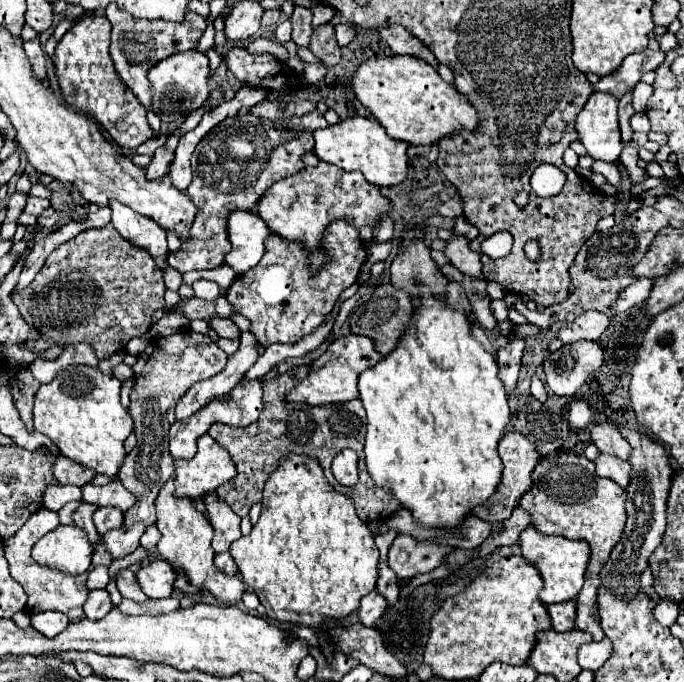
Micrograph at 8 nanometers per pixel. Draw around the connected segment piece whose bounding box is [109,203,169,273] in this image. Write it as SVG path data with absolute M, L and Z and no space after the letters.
M111 203L109 207L113 211L113 227L117 233L137 249L147 251L155 259L155 267L163 273L169 255L165 231L161 231L157 223L145 219L143 215L137 215L133 209L123 207L121 203Z

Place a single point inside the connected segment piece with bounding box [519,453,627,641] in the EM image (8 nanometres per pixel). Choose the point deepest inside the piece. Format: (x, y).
(568, 498)

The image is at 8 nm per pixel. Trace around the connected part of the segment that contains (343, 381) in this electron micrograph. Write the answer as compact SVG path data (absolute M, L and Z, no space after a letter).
M359 335L339 337L327 347L327 351L319 359L311 361L309 375L285 395L285 401L287 403L303 403L305 401L309 405L329 405L329 403L351 401L353 397L359 397L357 375L361 371L373 367L379 359L383 359L383 357L377 355L371 339L365 339Z

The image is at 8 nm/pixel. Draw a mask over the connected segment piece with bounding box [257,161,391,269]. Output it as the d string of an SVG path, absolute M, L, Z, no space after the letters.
M319 161L315 167L303 167L299 173L273 183L273 187L269 187L257 201L257 213L273 233L285 239L303 241L311 249L313 269L321 267L321 263L327 259L327 253L319 243L325 235L325 227L331 221L345 219L357 229L363 225L373 227L389 211L389 207L389 199L383 197L375 185L367 183L361 173L341 171L325 161Z

